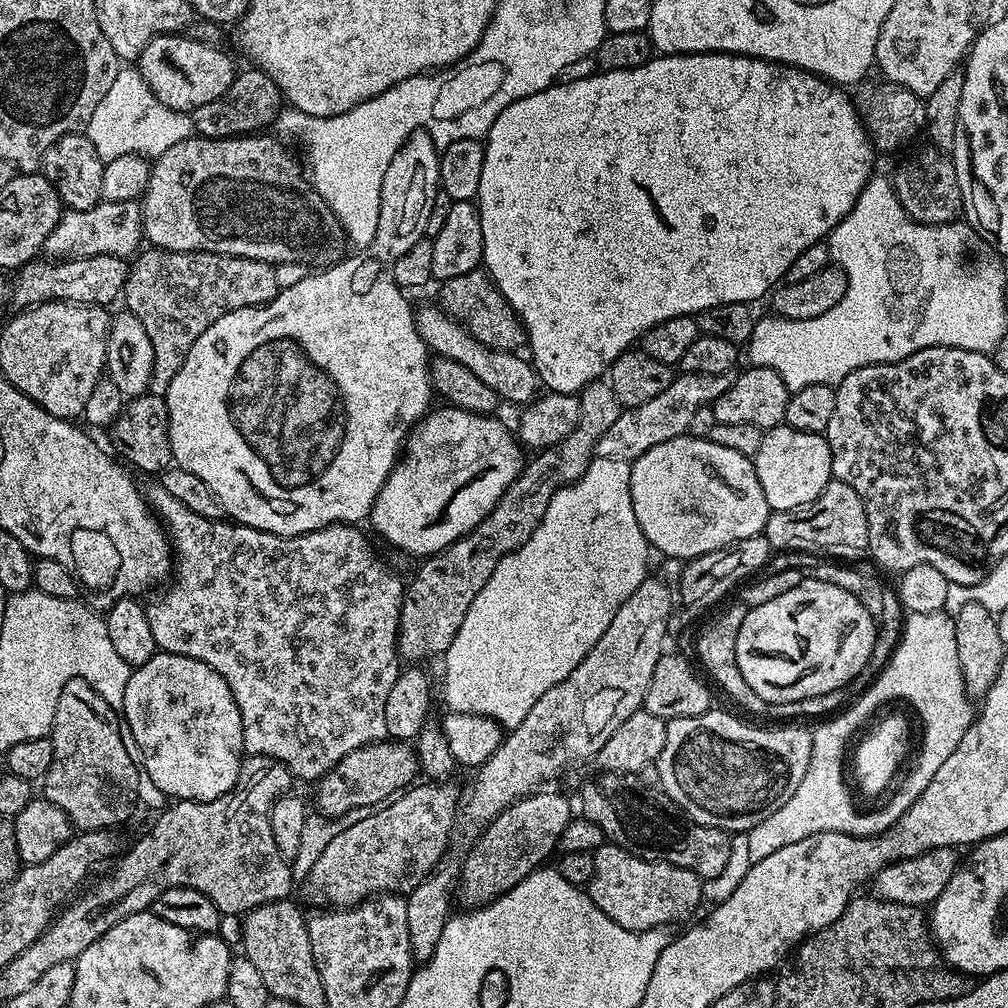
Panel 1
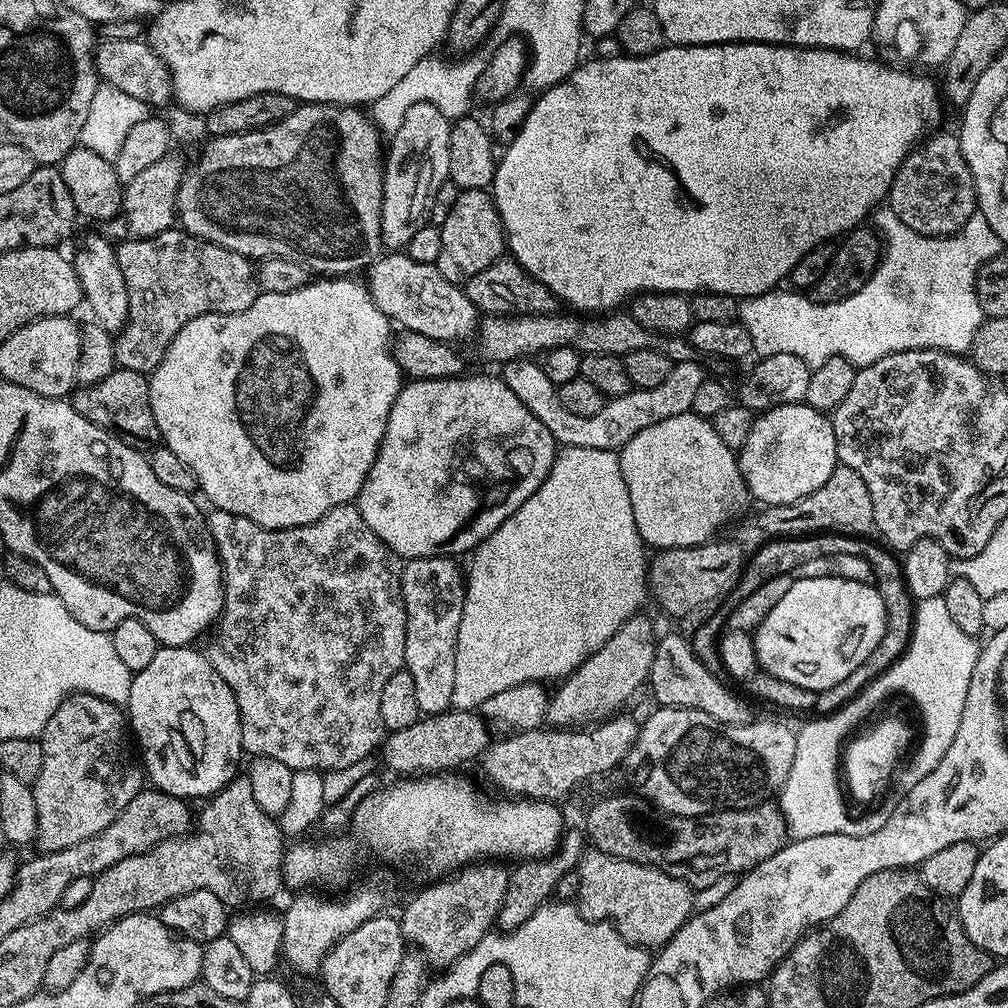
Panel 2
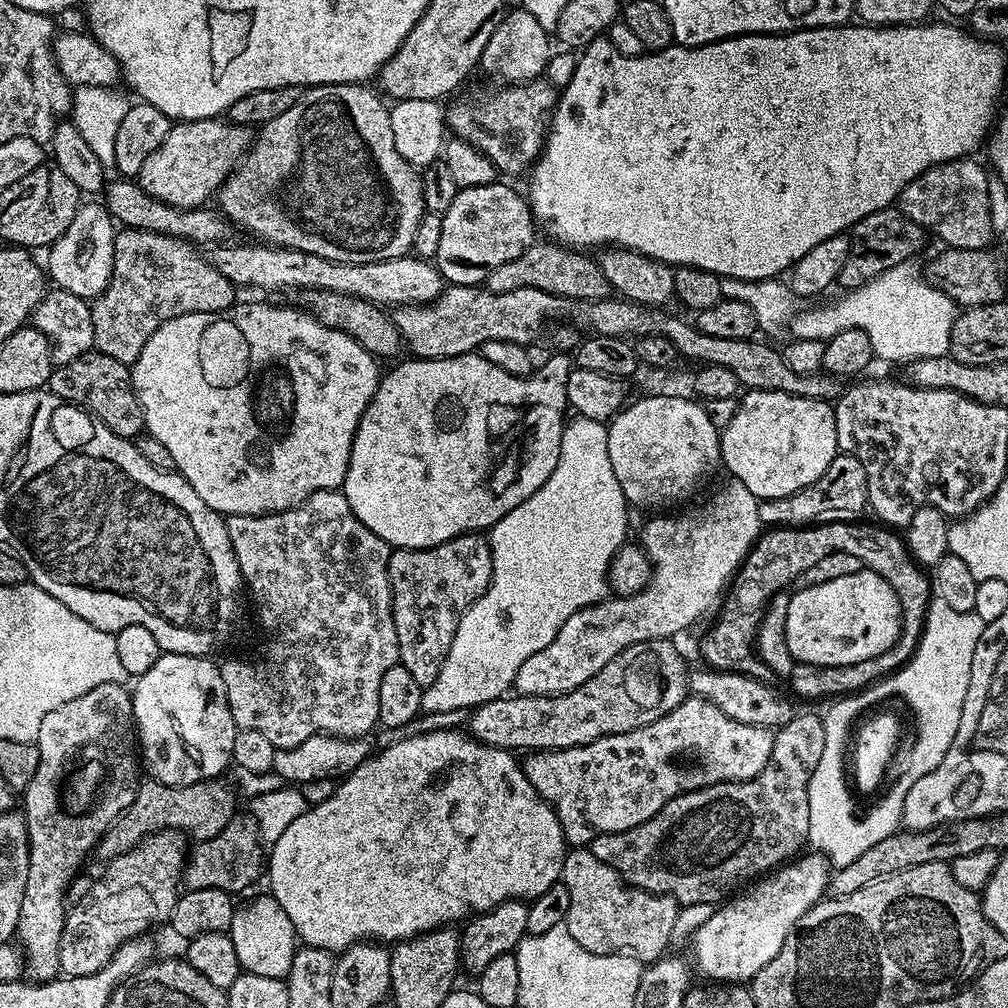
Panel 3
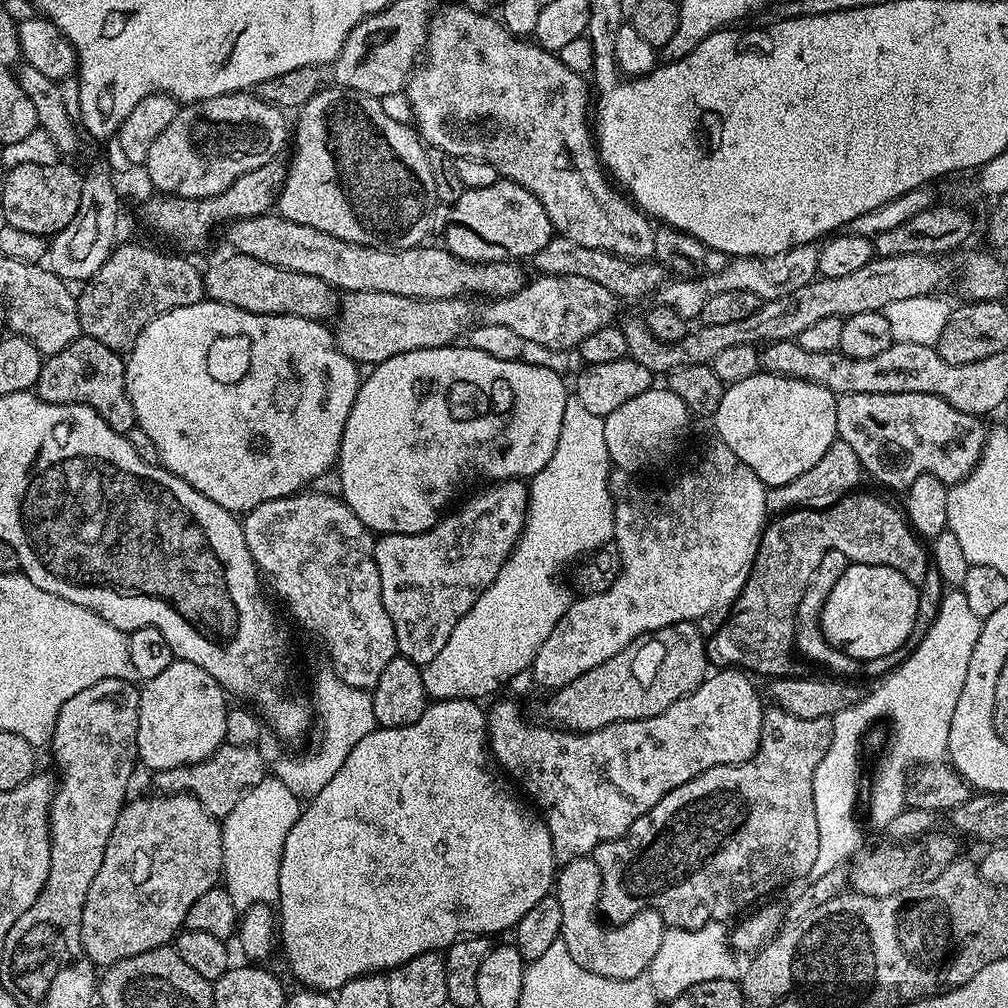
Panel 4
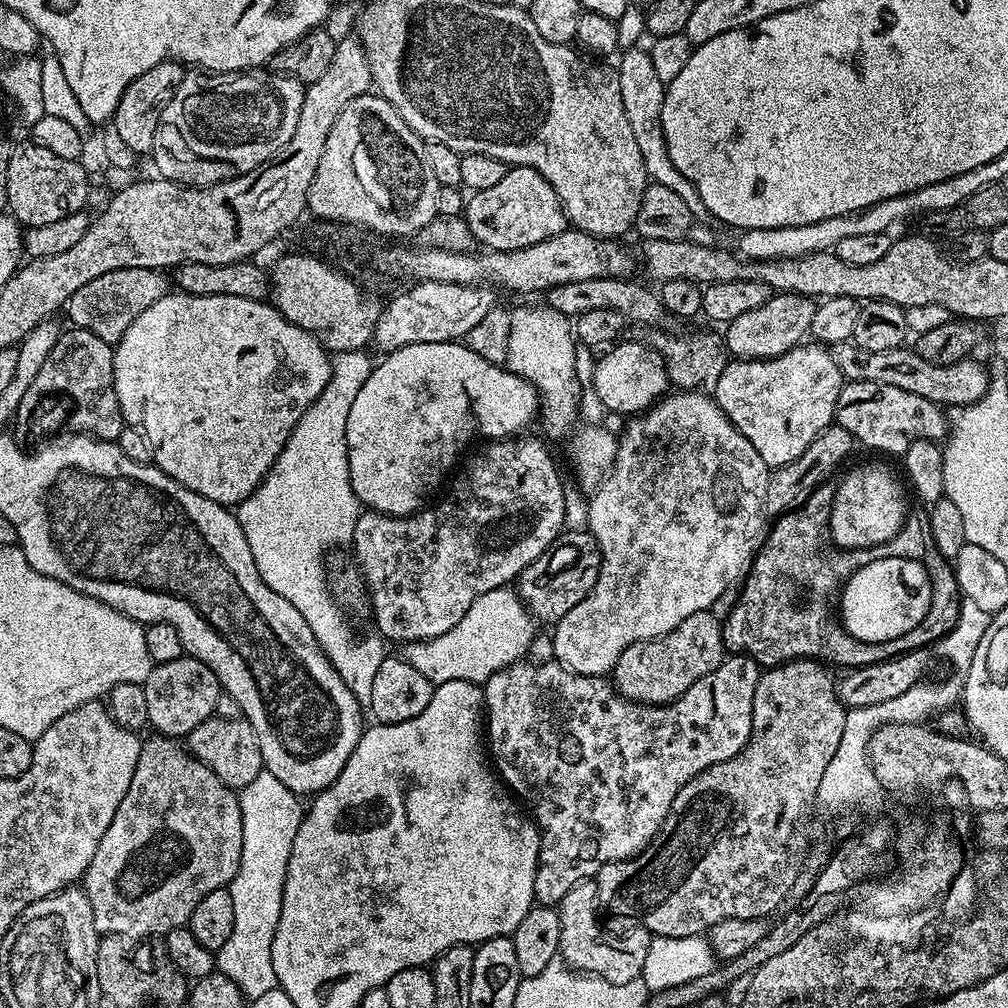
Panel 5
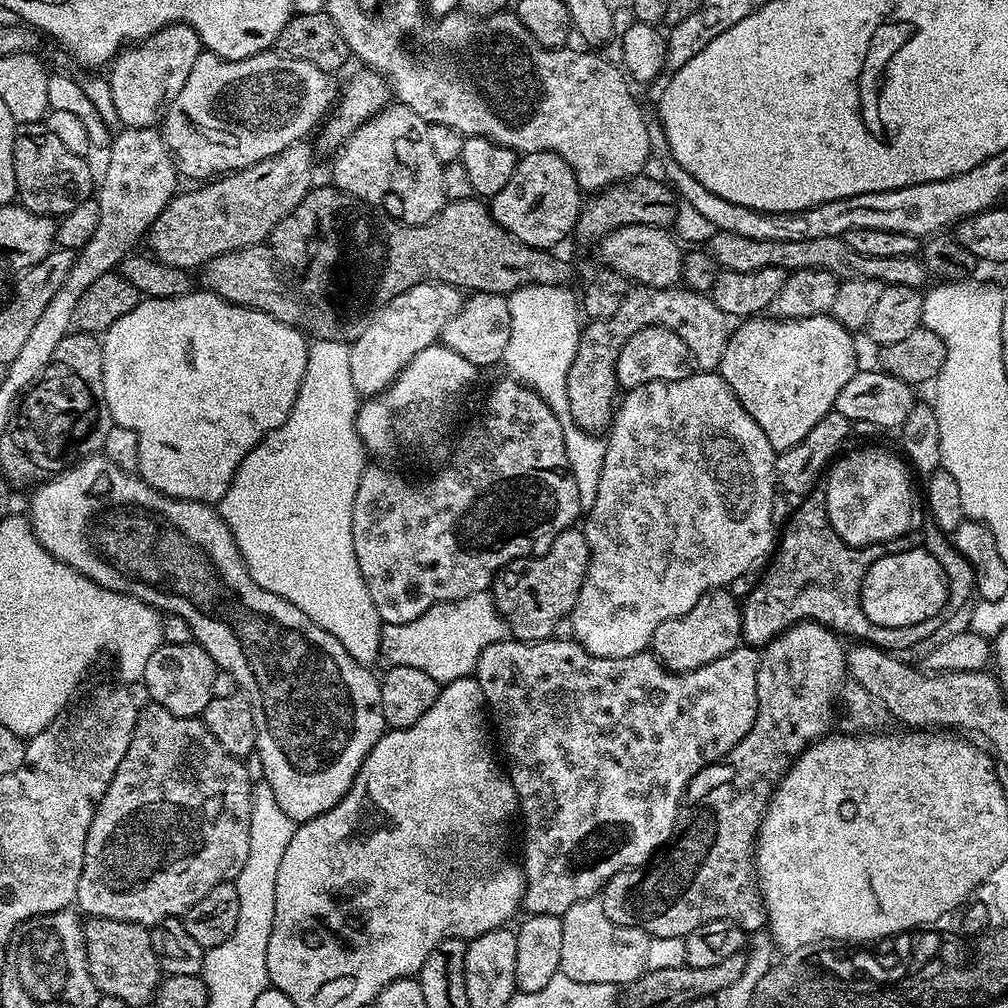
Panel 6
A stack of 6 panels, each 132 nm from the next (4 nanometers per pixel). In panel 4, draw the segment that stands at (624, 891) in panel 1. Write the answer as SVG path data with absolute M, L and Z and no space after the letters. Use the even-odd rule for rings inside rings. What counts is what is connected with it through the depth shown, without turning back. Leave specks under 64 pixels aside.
M587 856L567 861L557 871L554 895L558 898L558 906L562 906L560 939L564 941L566 950L570 950L570 958L574 958L578 966L602 978L615 980L629 980L647 973L666 929L664 920L658 913L647 908L634 914L634 918L630 918L625 924L609 926L602 922L598 915L600 871L596 863Z

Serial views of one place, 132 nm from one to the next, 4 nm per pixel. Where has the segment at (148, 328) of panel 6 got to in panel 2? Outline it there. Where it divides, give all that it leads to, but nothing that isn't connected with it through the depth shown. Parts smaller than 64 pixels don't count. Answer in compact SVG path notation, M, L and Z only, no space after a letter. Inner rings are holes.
M316 278L289 293L261 291L256 301L241 312L202 314L178 330L162 362L148 376L150 410L154 410L154 422L158 422L163 447L174 450L174 454L194 470L199 491L204 491L213 509L250 518L250 522L263 528L306 526L322 518L331 508L353 503L366 482L366 474L370 474L370 466L384 437L390 406L402 387L402 373L390 347L393 336L393 325L375 305L367 283L360 281L359 284L356 278Z

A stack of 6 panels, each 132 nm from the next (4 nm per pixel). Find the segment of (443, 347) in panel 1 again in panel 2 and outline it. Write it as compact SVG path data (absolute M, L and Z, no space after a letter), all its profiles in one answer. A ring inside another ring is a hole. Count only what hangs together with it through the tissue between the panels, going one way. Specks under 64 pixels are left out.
M390 252L374 260L366 275L375 305L401 329L444 343L462 340L477 331L480 314L476 307L459 285L442 277L435 264L415 262L404 252Z

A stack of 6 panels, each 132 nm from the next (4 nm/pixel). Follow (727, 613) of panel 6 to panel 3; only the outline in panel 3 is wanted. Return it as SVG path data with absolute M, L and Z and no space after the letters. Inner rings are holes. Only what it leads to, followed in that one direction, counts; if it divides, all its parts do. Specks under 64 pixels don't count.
M671 639L647 640L644 644L635 644L622 654L610 658L594 678L586 678L582 686L569 692L560 692L557 696L522 696L505 694L485 704L471 709L466 725L467 731L476 740L495 748L517 750L524 748L528 752L542 752L549 748L573 748L579 744L589 744L603 736L622 734L635 728L646 726L662 714L674 710L689 695L690 672L684 669L684 660Z

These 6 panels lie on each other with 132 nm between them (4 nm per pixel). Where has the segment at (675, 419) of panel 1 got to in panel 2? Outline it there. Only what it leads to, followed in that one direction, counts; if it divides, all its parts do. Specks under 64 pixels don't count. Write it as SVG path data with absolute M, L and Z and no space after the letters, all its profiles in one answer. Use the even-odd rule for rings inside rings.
M532 358L503 361L503 382L526 409L546 426L557 445L565 448L590 446L592 450L619 450L630 438L634 438L634 434L638 434L638 430L646 430L646 426L654 426L654 422L662 422L662 418L674 418L674 414L692 411L694 394L706 379L706 372L699 364L699 359L678 362L673 364L666 382L659 386L633 388L626 394L611 397L604 403L602 410L598 410L598 414L583 416L570 414L570 410L562 406L558 386L550 382L543 367L539 363L535 364L536 362Z

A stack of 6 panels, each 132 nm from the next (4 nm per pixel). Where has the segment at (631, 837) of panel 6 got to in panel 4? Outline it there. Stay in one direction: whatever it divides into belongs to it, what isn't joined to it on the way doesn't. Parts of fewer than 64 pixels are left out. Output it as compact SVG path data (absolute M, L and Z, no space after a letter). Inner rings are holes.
M735 666L721 669L705 676L689 696L674 702L674 706L662 714L614 722L593 732L570 732L543 723L531 724L512 700L500 700L492 709L487 709L490 751L497 765L536 799L535 807L544 808L557 861L591 857L599 844L626 834L642 814L658 806L658 802L666 798L670 790L682 786L682 782L690 782L690 778L714 766L741 764L756 754L765 705L760 705L760 696L749 673Z

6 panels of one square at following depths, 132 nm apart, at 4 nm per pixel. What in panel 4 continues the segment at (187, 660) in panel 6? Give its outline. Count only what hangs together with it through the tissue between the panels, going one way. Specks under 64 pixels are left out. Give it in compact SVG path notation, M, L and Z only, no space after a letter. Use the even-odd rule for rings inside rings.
M173 659L170 666L166 666L166 670L162 670L162 674L158 674L158 678L150 678L143 681L140 688L140 709L138 710L138 738L136 739L136 755L139 763L144 764L148 768L152 768L153 773L168 772L172 768L186 768L189 764L197 764L202 762L206 757L213 756L220 748L220 745L225 743L224 735L226 734L226 714L228 713L230 704L226 699L226 693L221 688L214 677L206 674L206 670L202 670L202 666L194 666L194 662L186 662L185 660Z

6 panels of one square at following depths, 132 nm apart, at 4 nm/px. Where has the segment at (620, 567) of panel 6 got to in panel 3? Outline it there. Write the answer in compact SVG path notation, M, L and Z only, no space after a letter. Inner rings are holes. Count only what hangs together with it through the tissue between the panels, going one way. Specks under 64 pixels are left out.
M729 479L727 483L721 492L712 496L712 512L716 516L656 514L653 520L646 521L638 543L652 564L652 576L647 586L633 596L605 598L594 606L578 610L578 614L570 614L570 618L562 622L562 630L554 634L554 642L550 642L546 650L538 650L538 654L530 654L530 658L522 662L516 675L515 691L522 696L557 696L560 692L569 692L582 686L586 678L594 678L594 674L598 674L598 670L602 670L610 658L622 654L622 650L635 644L644 644L647 640L676 638L679 632L686 631L699 616L706 615L708 611L711 613L717 607L722 593L740 571L740 565L752 545L762 535L762 525L758 518L760 501L754 494L750 494L750 490L746 490L746 486L742 486L742 482Z

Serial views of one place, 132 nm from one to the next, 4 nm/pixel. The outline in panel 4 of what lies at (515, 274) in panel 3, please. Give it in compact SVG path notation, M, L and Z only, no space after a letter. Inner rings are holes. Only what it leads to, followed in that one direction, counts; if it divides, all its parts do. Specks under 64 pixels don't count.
M559 234L553 235L542 250L531 256L530 264L537 268L537 273L545 276L577 276L598 282L598 286L606 286L606 290L613 292L621 301L640 300L651 292L652 295L659 293L666 282L666 269L662 264L652 260L627 260L606 250L590 250L590 246L578 246L578 242L570 242L570 238Z

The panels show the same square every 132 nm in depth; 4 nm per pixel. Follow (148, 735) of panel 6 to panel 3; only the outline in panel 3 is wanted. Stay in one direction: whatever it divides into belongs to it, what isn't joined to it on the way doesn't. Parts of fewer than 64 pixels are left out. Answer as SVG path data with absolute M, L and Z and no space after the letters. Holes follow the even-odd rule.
M156 832L147 836L129 852L107 861L104 873L84 892L76 905L67 909L64 929L58 950L58 962L64 976L89 976L106 966L110 958L127 940L134 940L148 934L155 924L167 925L172 918L176 897L182 891L182 877L186 867L186 837L182 832Z

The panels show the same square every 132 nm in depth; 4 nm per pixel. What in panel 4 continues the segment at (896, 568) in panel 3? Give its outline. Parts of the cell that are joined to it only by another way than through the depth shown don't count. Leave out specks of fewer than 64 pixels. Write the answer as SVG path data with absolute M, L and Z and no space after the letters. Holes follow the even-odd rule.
M861 490L853 491L847 496L843 496L842 499L829 503L827 506L817 510L814 508L798 508L795 510L785 511L783 514L785 516L780 516L776 521L769 523L765 527L764 535L760 537L760 545L758 546L758 554L754 558L754 566L750 570L750 574L746 578L746 582L742 586L740 595L732 601L730 605L730 611L728 617L724 620L724 625L717 630L713 636L710 636L710 652L713 657L716 656L728 666L735 666L749 674L755 674L757 677L768 676L767 678L779 678L781 676L790 676L793 675L794 668L792 668L792 656L794 660L794 621L796 619L796 611L800 609L800 603L804 601L804 591L808 588L808 583L810 578L814 578L814 570L818 570L818 562L822 562L822 558L830 550L834 550L832 544L836 546L836 540L840 540L840 536L852 536L852 528L856 528L856 524L860 524L860 520L864 520L864 524L868 524L868 520L872 520L872 516L892 516L892 512L888 512L888 503L887 499L882 498L879 500L876 496L871 496L868 492L860 492Z

